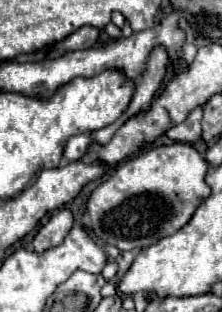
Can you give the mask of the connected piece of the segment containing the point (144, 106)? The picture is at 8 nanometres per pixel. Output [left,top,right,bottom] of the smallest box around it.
[92,49,168,145]

